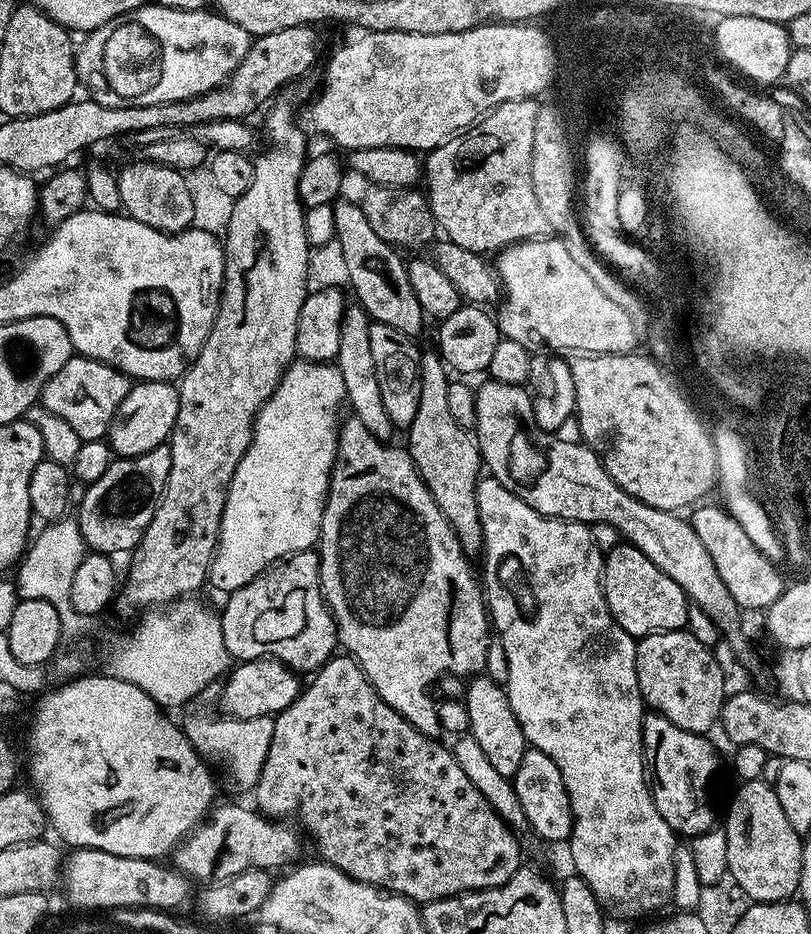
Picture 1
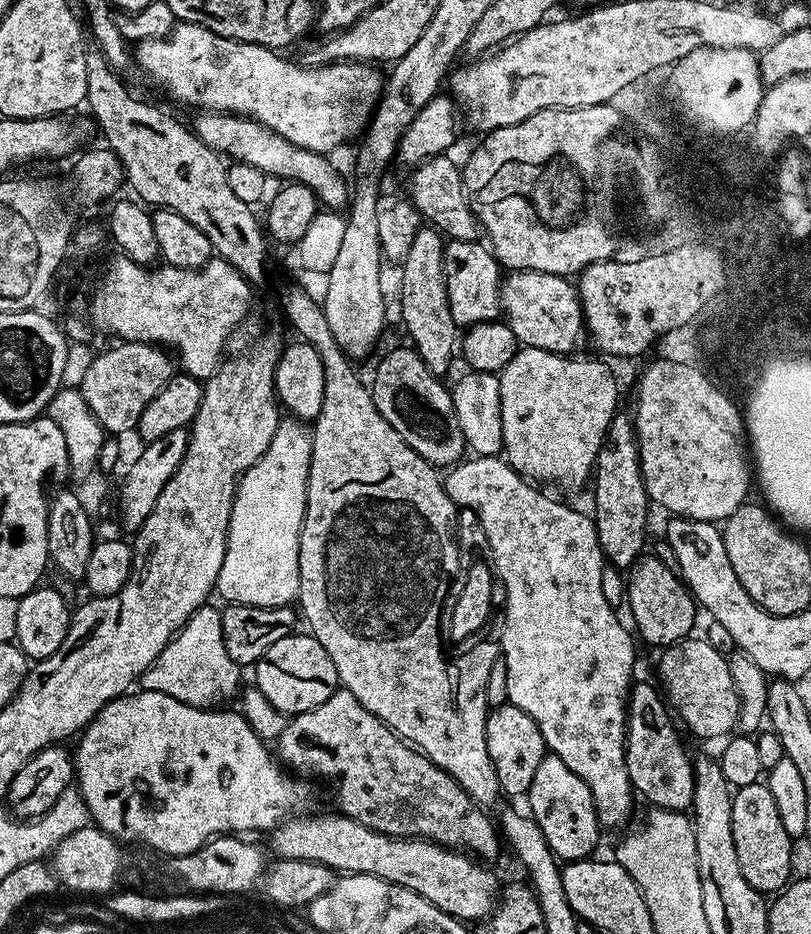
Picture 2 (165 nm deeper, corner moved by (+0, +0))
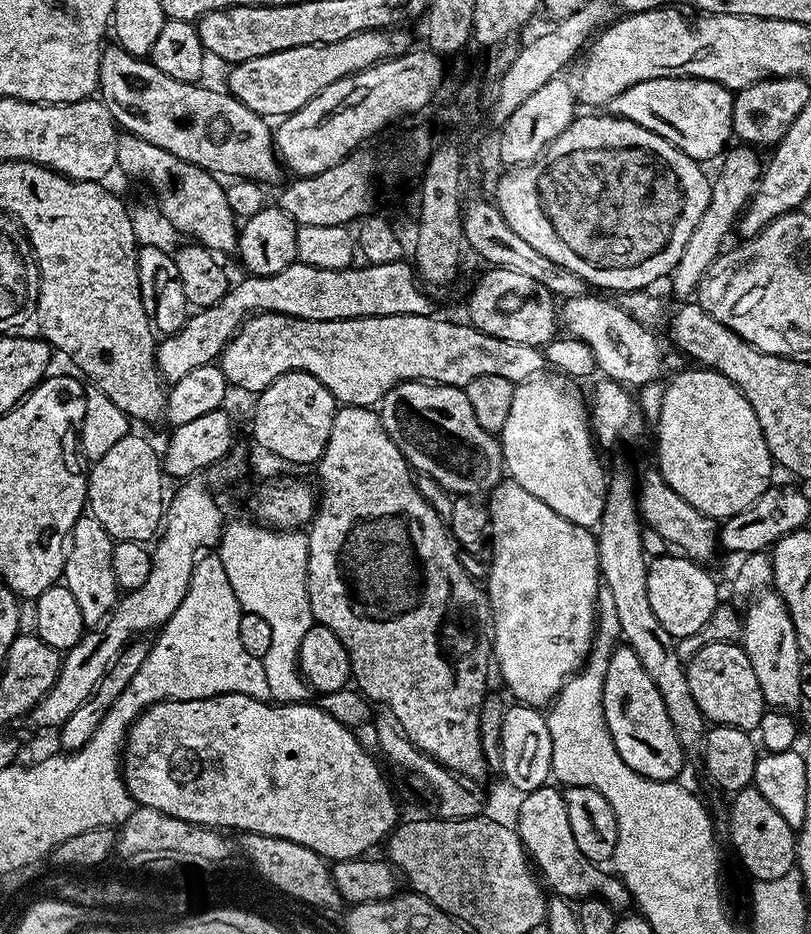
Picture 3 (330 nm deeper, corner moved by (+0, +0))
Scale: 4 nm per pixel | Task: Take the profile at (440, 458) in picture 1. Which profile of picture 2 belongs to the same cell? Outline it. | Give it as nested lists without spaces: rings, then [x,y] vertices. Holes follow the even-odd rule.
[[[431,226],[421,227],[410,245],[410,254],[400,268],[400,320],[408,331],[411,347],[426,362],[433,376],[447,377],[448,367],[454,364],[455,340],[458,325],[450,314],[450,298],[446,294],[444,273],[445,237]]]

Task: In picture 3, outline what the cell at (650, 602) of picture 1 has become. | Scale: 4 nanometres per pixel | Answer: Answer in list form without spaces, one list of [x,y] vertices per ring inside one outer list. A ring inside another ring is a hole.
[[[667,554],[649,559],[646,574],[646,594],[650,594],[650,610],[658,622],[666,626],[671,636],[681,638],[698,634],[710,622],[722,597],[716,593],[716,580],[707,572],[703,563],[689,560],[683,554]]]

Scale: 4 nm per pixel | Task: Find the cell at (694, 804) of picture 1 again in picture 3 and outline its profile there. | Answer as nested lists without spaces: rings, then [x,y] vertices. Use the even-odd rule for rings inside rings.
[[[627,646],[617,647],[606,666],[602,706],[608,732],[612,735],[614,746],[630,766],[647,780],[675,781],[676,776],[684,768],[686,753],[678,742],[678,734],[670,722],[670,714],[666,714],[666,702],[662,702],[662,694],[658,694],[658,686],[654,686],[654,678],[646,674],[646,666],[638,662],[638,654]]]

